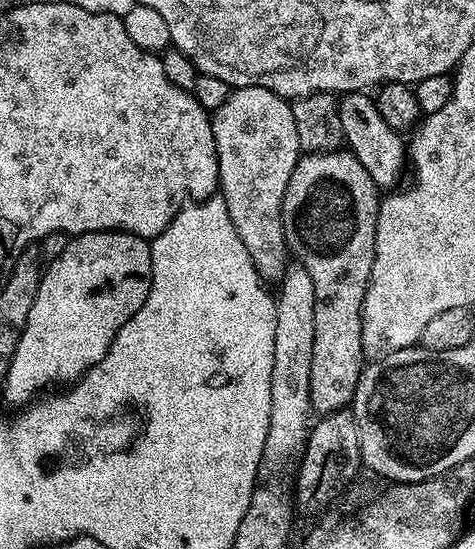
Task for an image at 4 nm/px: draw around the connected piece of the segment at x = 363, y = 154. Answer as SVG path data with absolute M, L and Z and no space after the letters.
M352 91L343 95L339 99L339 104L342 132L347 149L356 155L362 168L370 172L377 188L395 187L399 183L396 181L406 174L406 142L402 134L386 124L379 114L375 99L363 91Z

